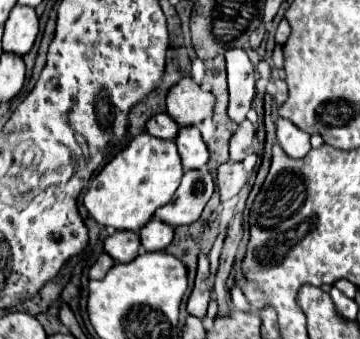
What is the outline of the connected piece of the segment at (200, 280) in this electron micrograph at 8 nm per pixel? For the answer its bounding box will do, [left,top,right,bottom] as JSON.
[187,256,209,318]

